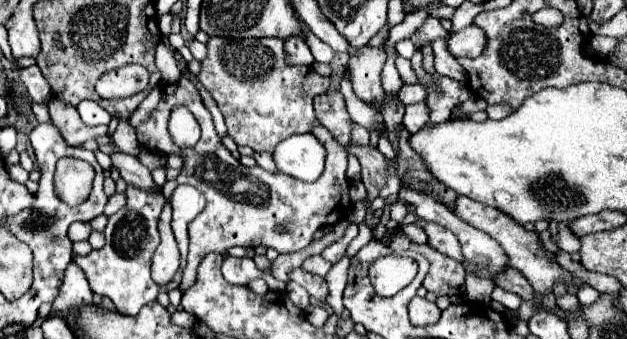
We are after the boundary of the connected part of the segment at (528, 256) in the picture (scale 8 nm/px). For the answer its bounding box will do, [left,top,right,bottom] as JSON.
[456,196,574,302]

